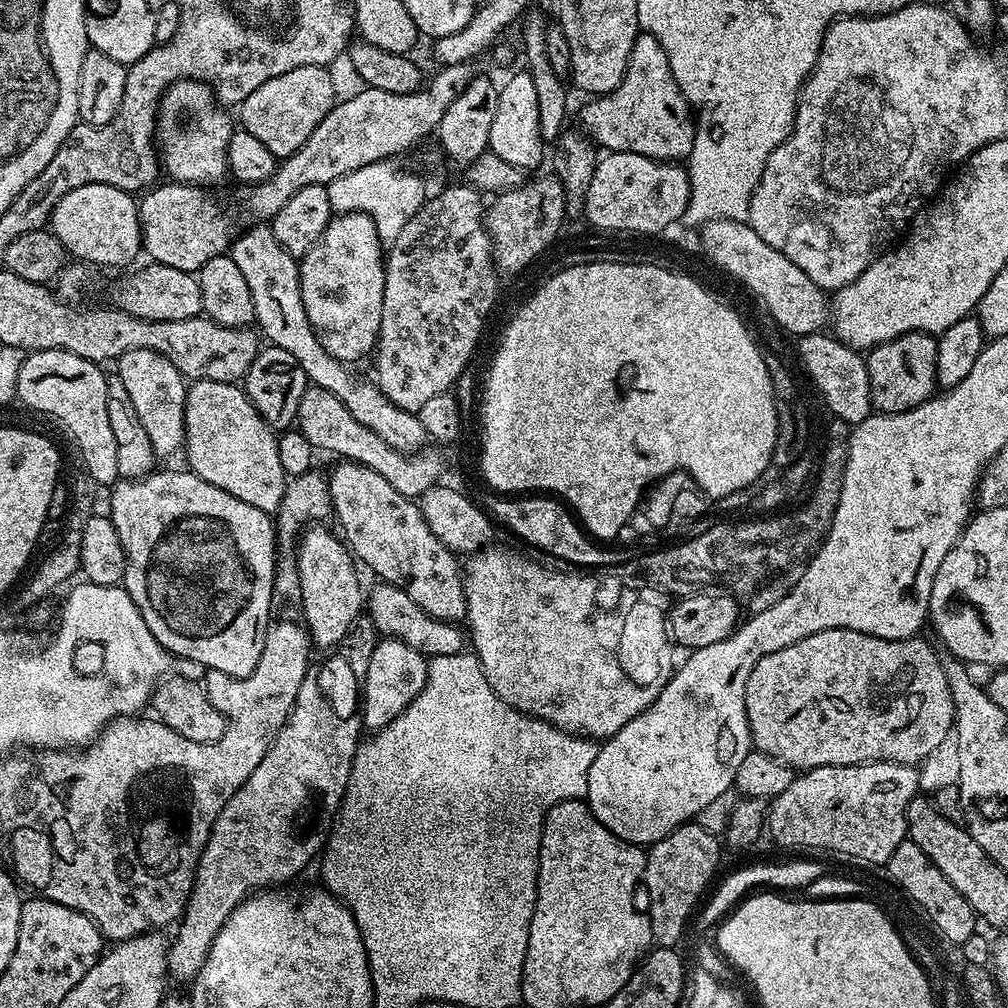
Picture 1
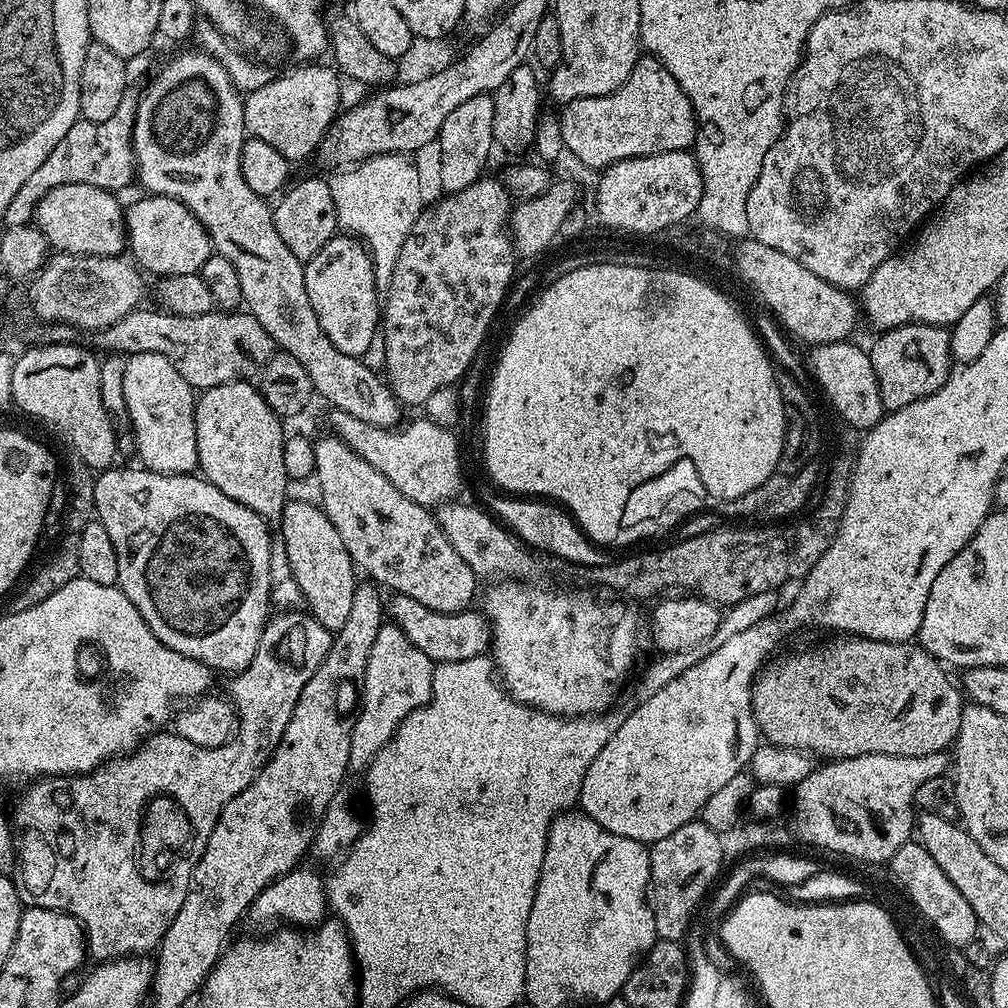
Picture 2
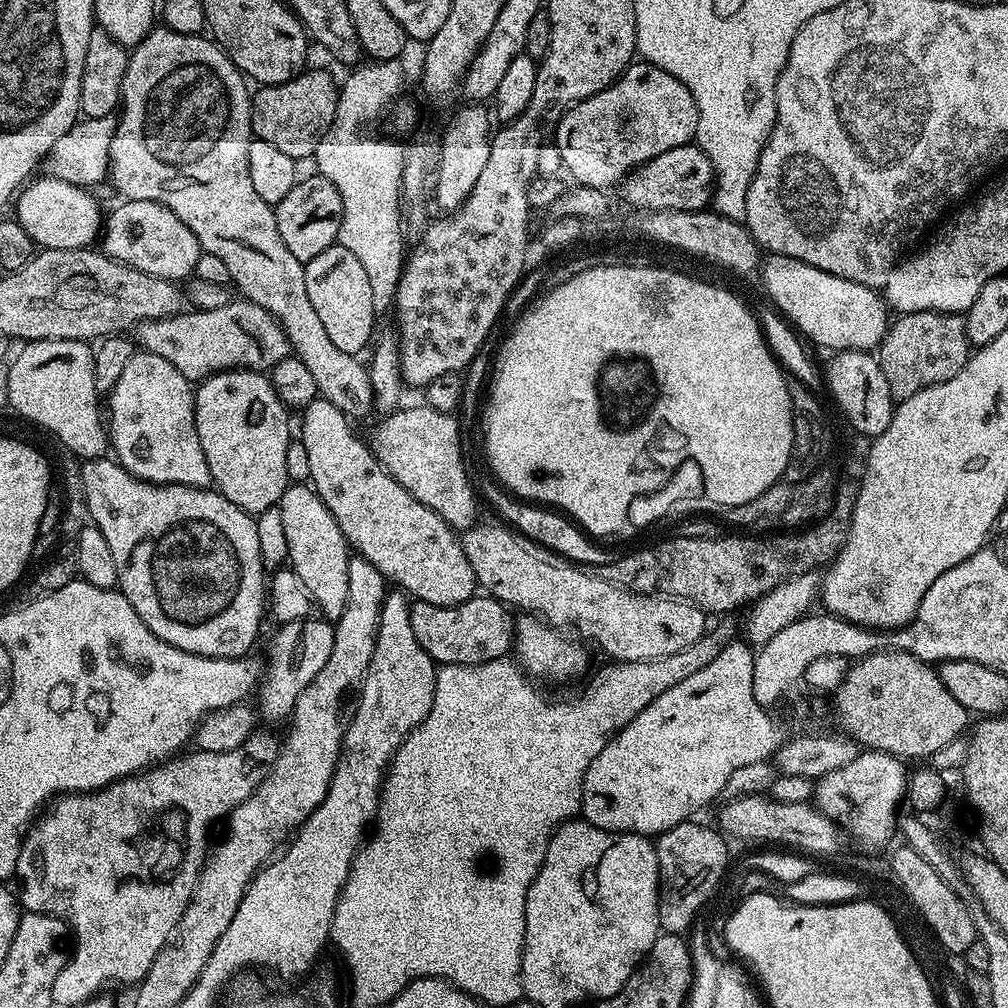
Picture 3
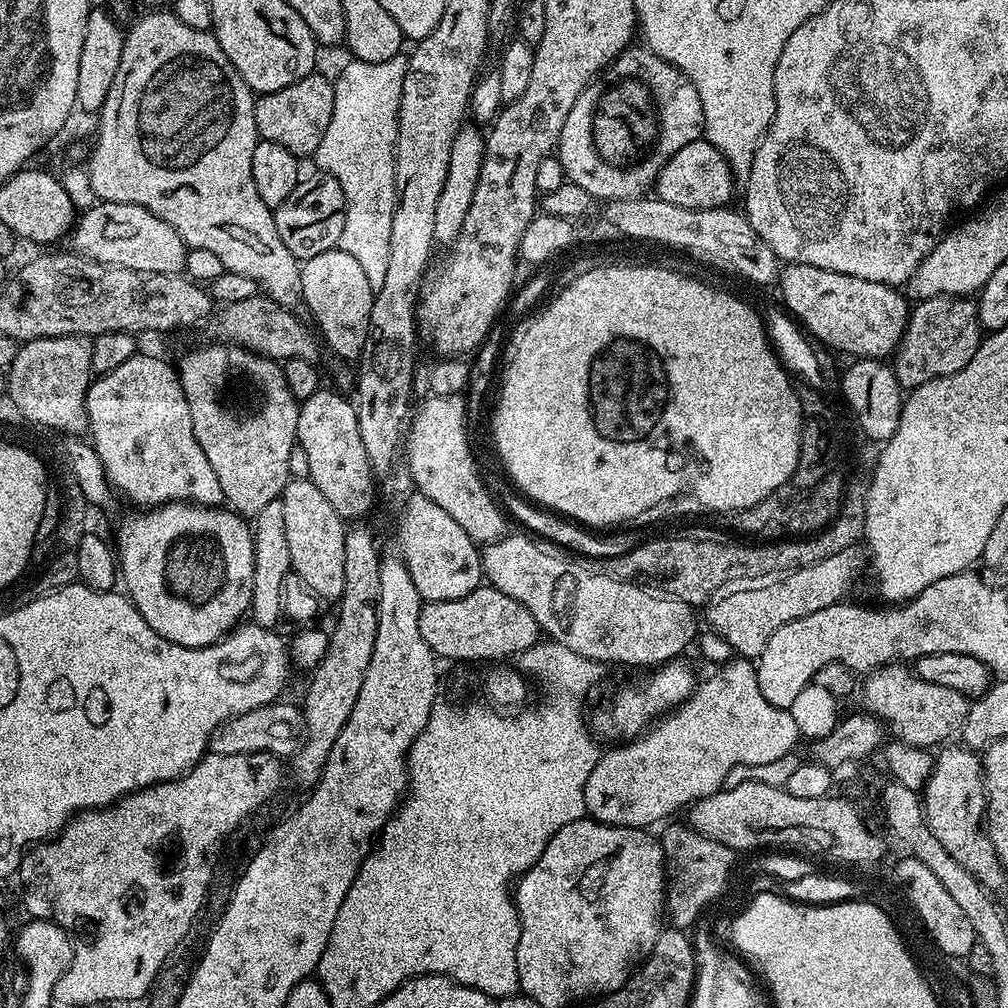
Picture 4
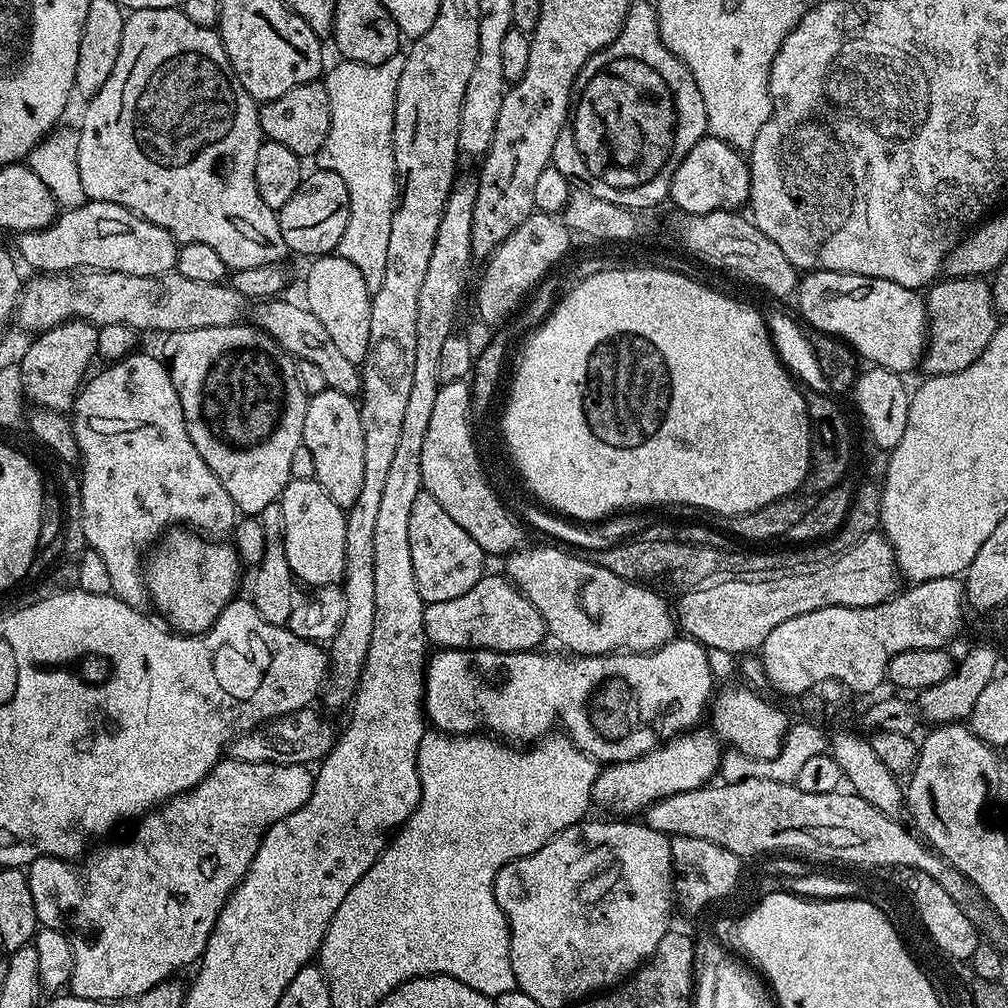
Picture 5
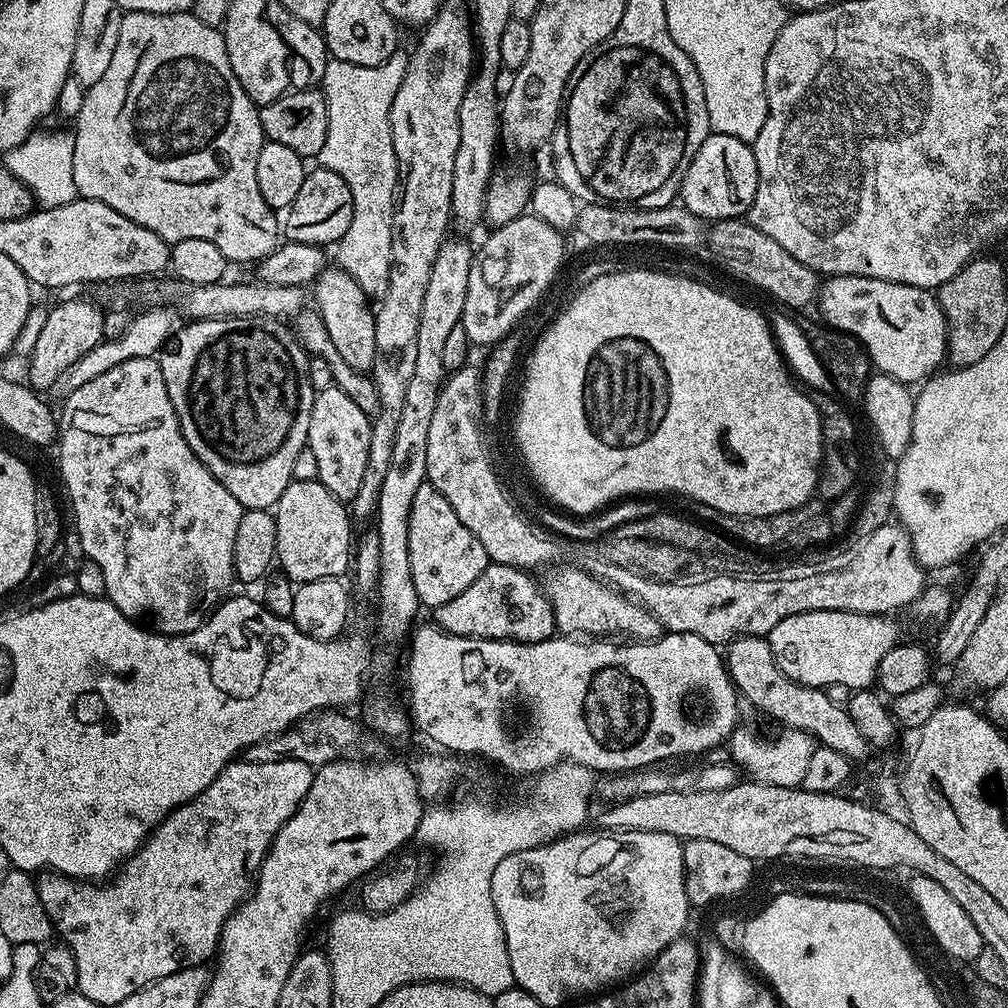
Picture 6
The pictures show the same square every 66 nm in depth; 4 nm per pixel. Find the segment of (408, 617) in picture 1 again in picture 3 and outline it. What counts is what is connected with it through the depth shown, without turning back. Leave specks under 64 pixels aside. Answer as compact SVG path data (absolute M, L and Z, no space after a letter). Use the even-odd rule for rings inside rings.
M477 594L464 604L454 606L434 606L430 602L413 599L408 605L410 610L410 626L414 629L414 638L418 638L418 646L430 654L430 658L441 664L485 664L509 655L514 644L514 620L508 617L509 609L500 601L487 594Z

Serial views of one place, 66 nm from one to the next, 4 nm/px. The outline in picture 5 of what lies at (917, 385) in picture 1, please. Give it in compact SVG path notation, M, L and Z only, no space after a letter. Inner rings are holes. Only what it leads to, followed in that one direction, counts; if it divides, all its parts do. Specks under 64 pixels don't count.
M978 276L940 278L927 289L927 343L923 346L922 368L928 376L966 370L990 346L998 327L998 313L992 305L992 286Z

